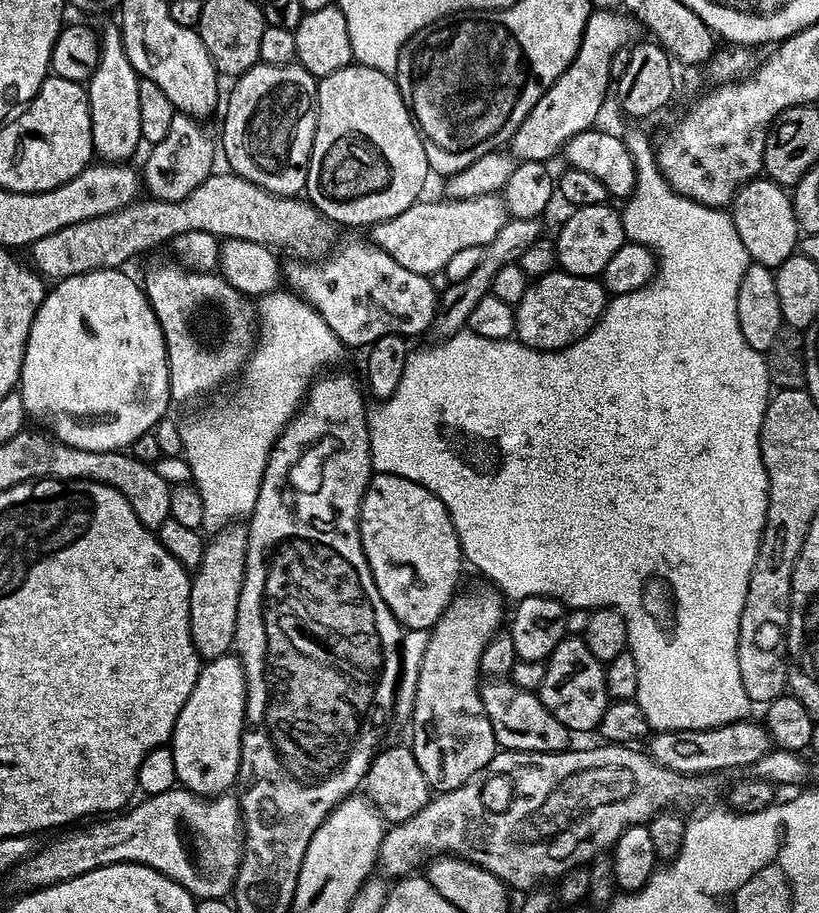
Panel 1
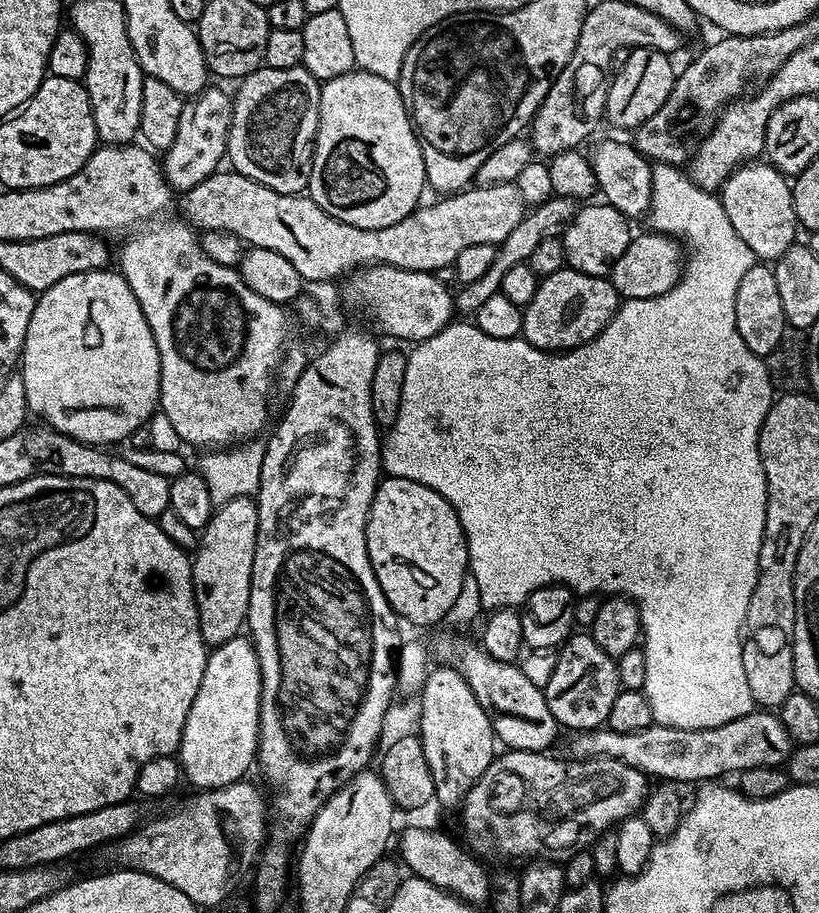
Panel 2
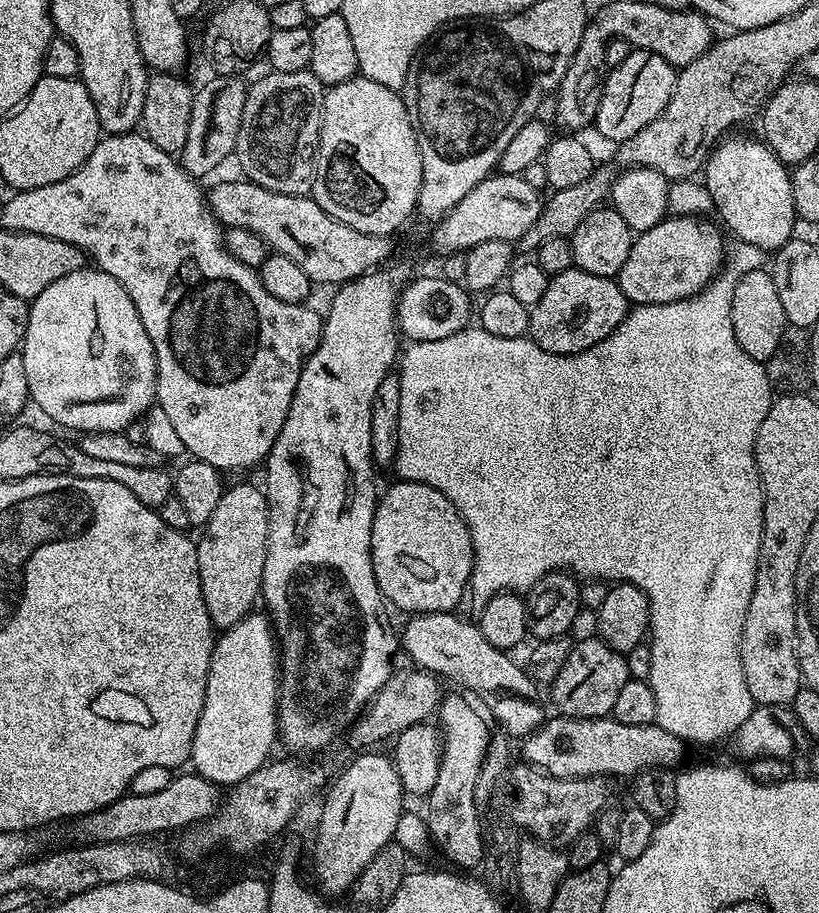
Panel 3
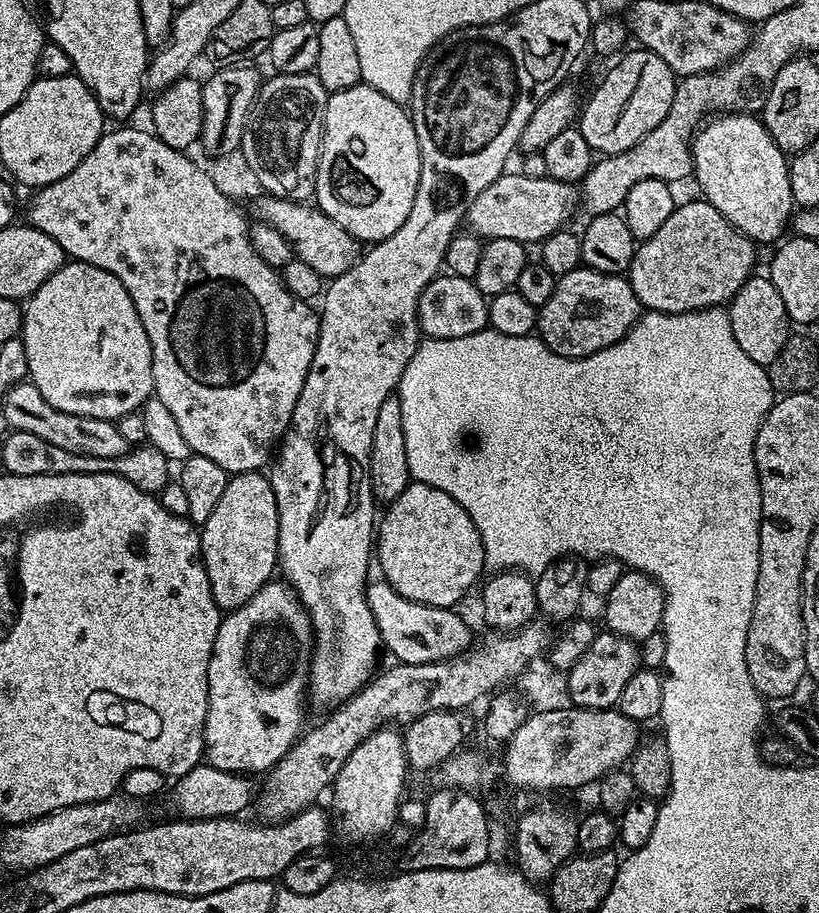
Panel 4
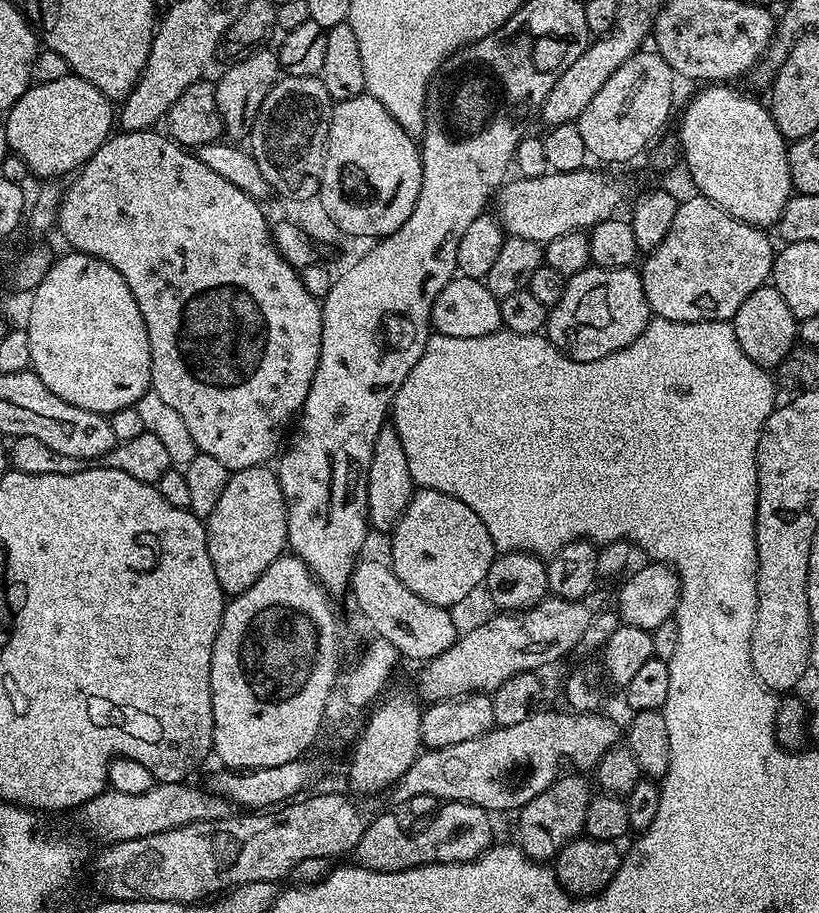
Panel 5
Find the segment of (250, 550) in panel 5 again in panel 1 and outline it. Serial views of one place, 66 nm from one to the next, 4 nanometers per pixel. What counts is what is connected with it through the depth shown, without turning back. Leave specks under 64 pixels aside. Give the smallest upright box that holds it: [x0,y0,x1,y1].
[190,524,247,661]

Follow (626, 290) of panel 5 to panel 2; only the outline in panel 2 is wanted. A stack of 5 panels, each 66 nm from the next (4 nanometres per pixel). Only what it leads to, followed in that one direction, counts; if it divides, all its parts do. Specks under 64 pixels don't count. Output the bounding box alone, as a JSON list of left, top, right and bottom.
[522,267,622,352]

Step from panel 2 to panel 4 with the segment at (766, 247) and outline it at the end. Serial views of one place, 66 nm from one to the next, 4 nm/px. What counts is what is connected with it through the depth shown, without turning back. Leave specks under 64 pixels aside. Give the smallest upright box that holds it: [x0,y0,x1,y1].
[692,112,794,246]

